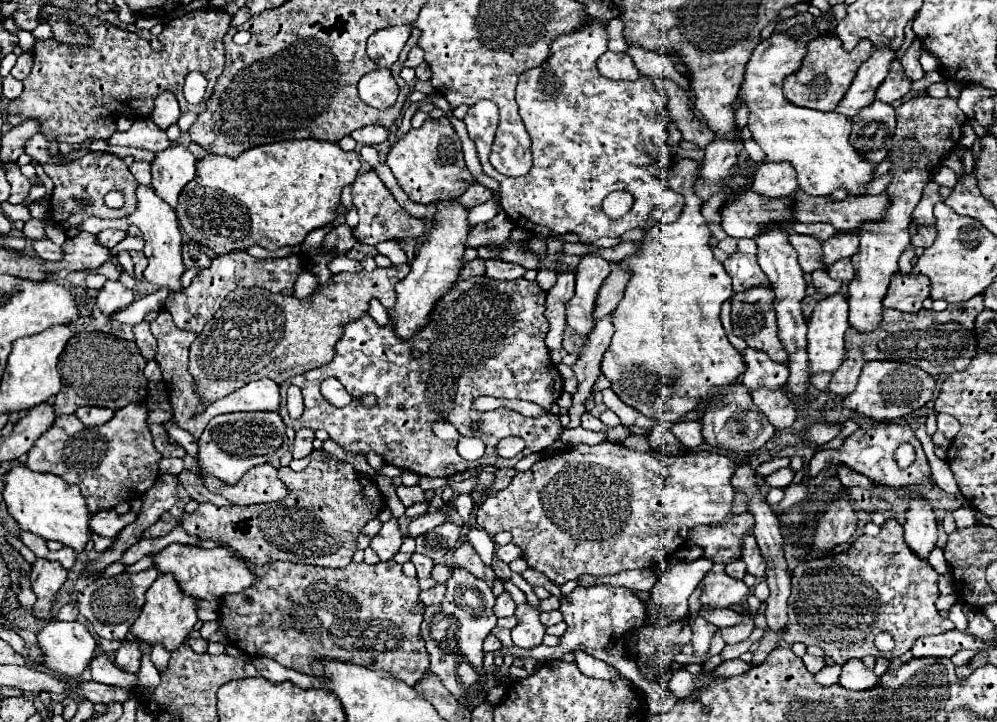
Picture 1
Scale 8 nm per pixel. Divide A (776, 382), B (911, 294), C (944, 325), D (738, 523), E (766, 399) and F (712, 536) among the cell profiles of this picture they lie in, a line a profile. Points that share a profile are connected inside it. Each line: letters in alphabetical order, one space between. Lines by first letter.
A
B
C
D F
E

